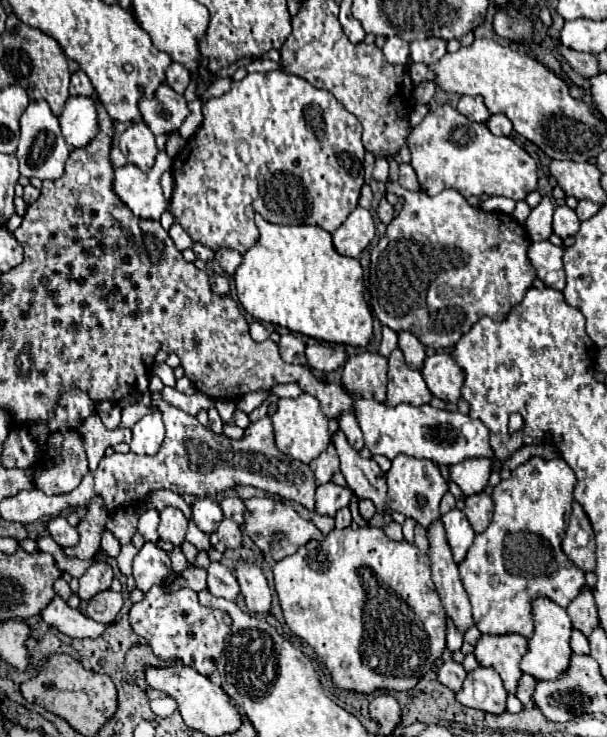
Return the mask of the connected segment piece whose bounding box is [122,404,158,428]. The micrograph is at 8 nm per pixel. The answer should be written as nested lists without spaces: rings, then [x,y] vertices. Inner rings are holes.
[[[132,404],[132,406],[126,406],[122,410],[122,426],[126,428],[132,428],[142,416],[150,414],[150,412],[158,412],[156,406],[142,406],[142,404]]]

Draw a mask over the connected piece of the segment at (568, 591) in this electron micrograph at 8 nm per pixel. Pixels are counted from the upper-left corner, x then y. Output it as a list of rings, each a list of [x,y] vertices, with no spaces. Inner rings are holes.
[[[538,456],[512,470],[510,478],[500,480],[500,484],[494,486],[490,494],[494,500],[494,518],[482,534],[476,534],[464,562],[458,566],[460,580],[472,602],[474,624],[482,634],[520,634],[530,638],[530,634],[534,634],[534,598],[550,598],[558,606],[566,608],[586,586],[584,572],[578,570],[578,566],[574,566],[574,562],[562,552],[562,540],[572,512],[574,486],[576,474],[564,460],[544,460]]]

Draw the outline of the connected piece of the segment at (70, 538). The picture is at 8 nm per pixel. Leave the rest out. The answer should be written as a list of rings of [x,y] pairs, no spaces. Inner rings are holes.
[[[64,516],[52,518],[48,524],[48,530],[50,530],[50,536],[54,538],[54,542],[58,542],[62,548],[72,548],[80,540],[78,530],[74,526],[70,526]]]

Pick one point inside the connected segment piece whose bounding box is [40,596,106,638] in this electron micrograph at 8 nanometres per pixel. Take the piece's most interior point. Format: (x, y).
(73, 623)

